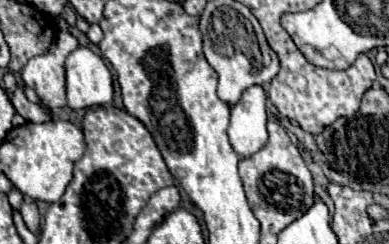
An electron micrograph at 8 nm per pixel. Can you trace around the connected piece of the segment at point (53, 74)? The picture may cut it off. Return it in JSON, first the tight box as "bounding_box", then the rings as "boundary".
{"bounding_box":[22,32,80,114],"boundary":[[[60,32],[50,44],[46,54],[34,56],[22,68],[22,80],[28,88],[34,88],[42,104],[54,114],[66,106],[66,68],[64,60],[80,44],[70,32]]]}

